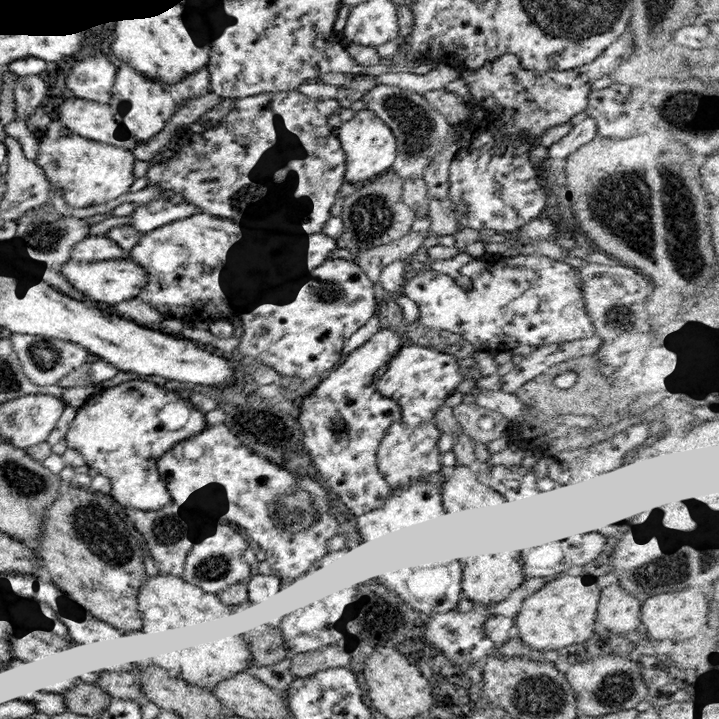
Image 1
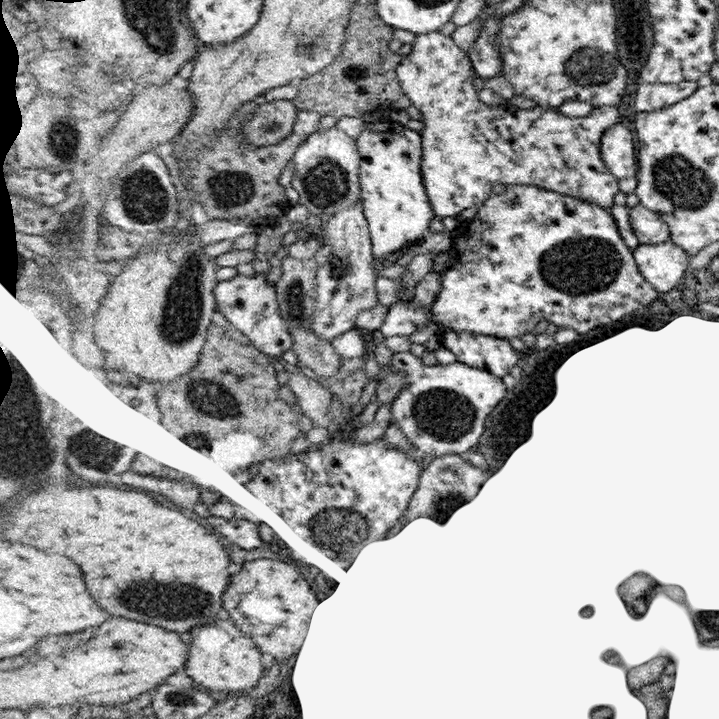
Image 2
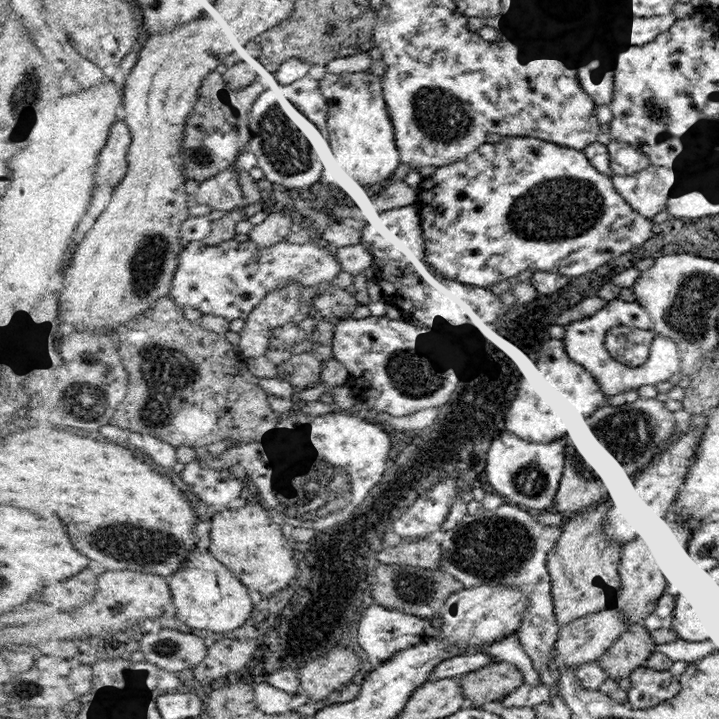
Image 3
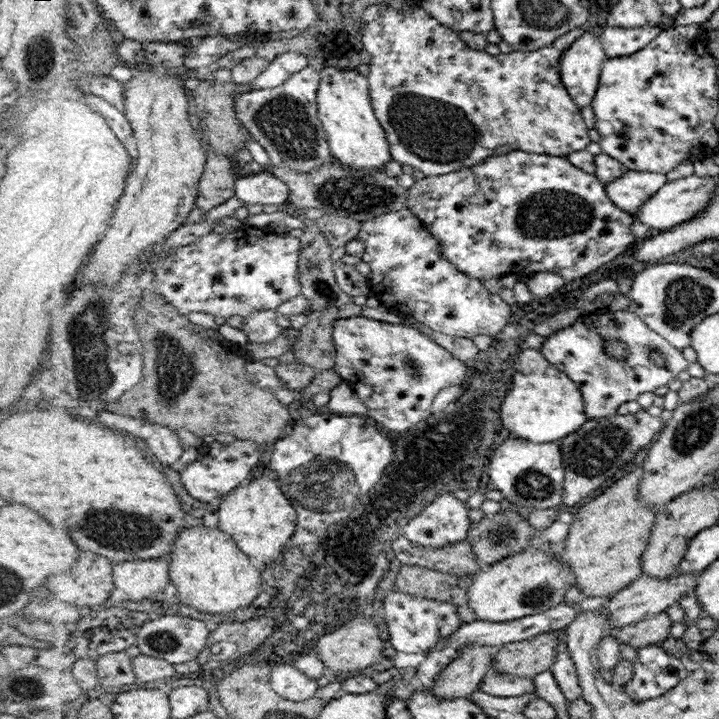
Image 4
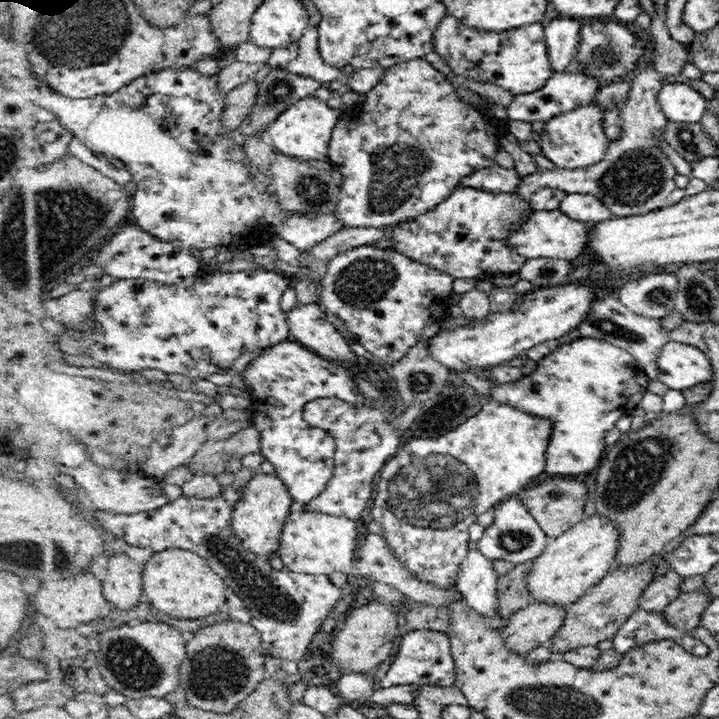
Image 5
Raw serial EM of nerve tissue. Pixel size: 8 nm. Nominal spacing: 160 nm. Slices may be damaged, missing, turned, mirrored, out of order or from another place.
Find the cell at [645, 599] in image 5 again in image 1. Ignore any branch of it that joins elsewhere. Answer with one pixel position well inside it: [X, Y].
[118, 685]

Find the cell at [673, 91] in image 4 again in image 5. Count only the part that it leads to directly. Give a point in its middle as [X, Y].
[575, 141]

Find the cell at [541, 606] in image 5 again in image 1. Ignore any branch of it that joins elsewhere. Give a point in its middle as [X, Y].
[244, 696]

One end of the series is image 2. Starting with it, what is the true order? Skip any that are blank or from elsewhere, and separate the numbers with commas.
2, 3, 4, 1, 5

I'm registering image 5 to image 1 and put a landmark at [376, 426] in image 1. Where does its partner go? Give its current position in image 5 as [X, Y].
[339, 426]

